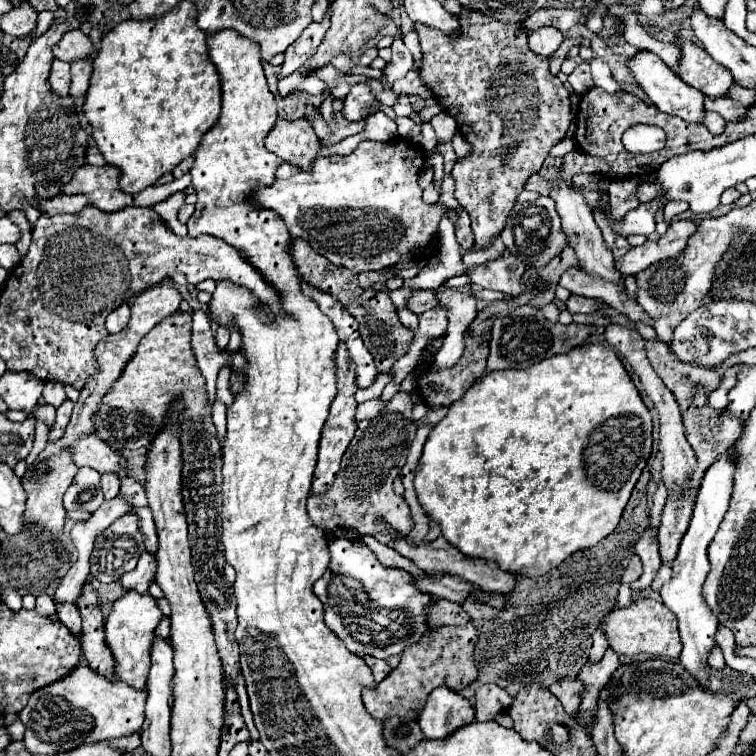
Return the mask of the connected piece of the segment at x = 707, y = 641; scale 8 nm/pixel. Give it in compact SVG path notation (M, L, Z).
M729 453L721 455L721 459L717 459L705 473L703 477L703 485L697 493L697 501L695 501L695 509L693 509L693 517L689 523L689 529L681 541L677 559L673 563L673 577L663 585L661 589L661 599L663 603L677 615L679 619L679 633L681 633L681 641L683 641L683 651L681 651L681 665L699 681L701 687L709 685L709 675L707 675L707 653L711 647L715 647L715 631L717 631L717 617L713 615L713 611L707 607L705 599L703 599L703 583L707 579L707 571L709 571L709 559L707 559L707 547L719 527L719 523L723 521L723 515L729 507L729 499L731 499L731 489L733 489L733 473L735 467L729 459Z

